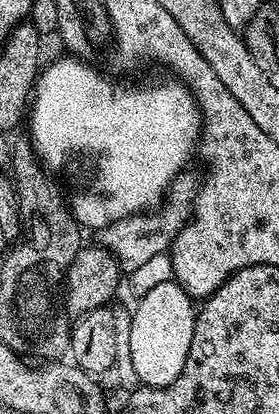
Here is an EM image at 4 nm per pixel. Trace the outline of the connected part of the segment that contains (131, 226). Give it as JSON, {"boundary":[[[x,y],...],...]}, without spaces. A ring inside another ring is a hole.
{"boundary":[[[181,170],[177,177],[170,182],[170,186],[164,194],[161,208],[151,214],[140,212],[123,217],[121,220],[107,223],[99,231],[98,245],[103,246],[114,255],[119,262],[119,269],[130,274],[144,265],[148,259],[154,256],[166,254],[171,249],[173,240],[178,236],[181,228],[191,218],[194,210],[196,196],[201,185],[200,175],[190,170]]]}

